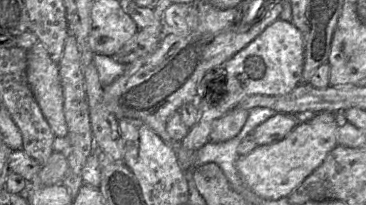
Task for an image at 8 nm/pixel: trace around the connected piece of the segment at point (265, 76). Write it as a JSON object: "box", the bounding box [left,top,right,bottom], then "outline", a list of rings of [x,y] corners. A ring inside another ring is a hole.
{"box":[180,18,304,151],"outline":[[[278,18],[246,47],[223,65],[224,89],[215,102],[213,89],[207,91],[203,100],[197,100],[199,116],[180,146],[197,151],[209,141],[214,122],[236,108],[247,97],[255,95],[280,96],[289,93],[301,83],[304,64],[304,41],[301,32],[291,23]]]}

